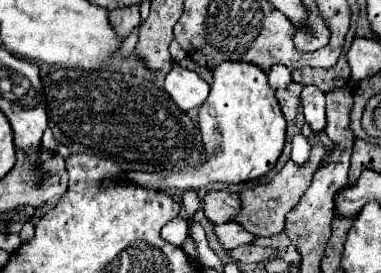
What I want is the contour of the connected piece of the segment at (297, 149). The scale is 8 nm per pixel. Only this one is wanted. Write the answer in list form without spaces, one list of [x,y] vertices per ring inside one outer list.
[[[296,133],[296,135],[292,137],[292,155],[290,155],[290,159],[292,159],[294,163],[302,165],[302,163],[308,161],[310,149],[312,149],[312,145],[308,143],[308,139],[306,139],[302,133]]]

